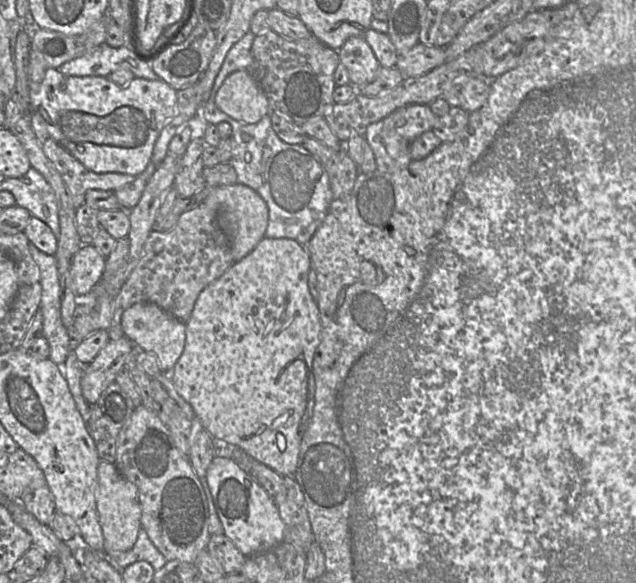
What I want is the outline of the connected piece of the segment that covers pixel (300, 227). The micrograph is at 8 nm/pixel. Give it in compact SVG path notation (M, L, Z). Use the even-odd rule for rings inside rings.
M248 32L228 51L217 74L210 97L199 106L196 119L206 124L227 122L232 127L232 154L229 164L237 173L237 183L255 190L265 201L269 221L267 238L289 238L307 245L325 218L333 200L329 176L322 162L302 144L283 142L275 133L267 114L254 124L243 124L226 115L215 105L215 95L223 81L233 72L249 69L252 63L251 47L256 35Z

